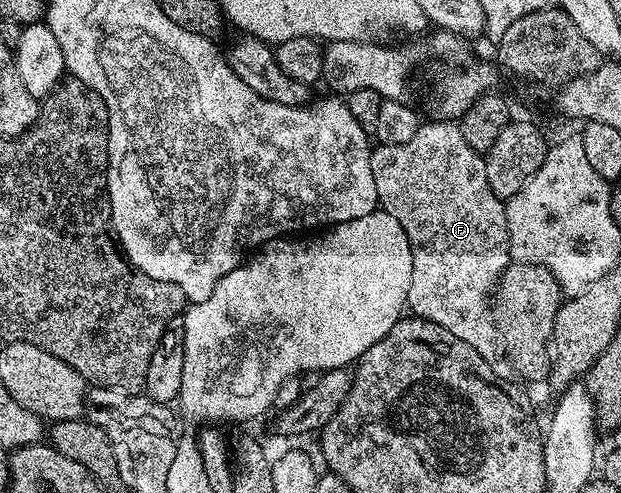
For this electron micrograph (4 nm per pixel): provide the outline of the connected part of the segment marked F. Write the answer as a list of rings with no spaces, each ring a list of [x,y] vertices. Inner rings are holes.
[[[454,121],[433,122],[423,122],[419,126],[416,137],[412,137],[412,141],[404,141],[404,145],[396,145],[395,147],[378,145],[371,150],[372,181],[376,181],[378,207],[392,217],[396,217],[396,221],[400,221],[411,247],[414,248],[412,253],[412,281],[408,285],[408,297],[406,298],[409,314],[420,319],[427,319],[444,329],[448,329],[448,333],[452,333],[455,337],[460,337],[460,341],[472,345],[472,349],[476,349],[476,353],[480,353],[480,357],[484,357],[488,361],[495,361],[494,359],[503,358],[504,351],[500,346],[500,332],[494,326],[491,303],[492,292],[498,286],[498,280],[502,278],[502,274],[505,273],[506,268],[512,262],[506,205],[503,200],[496,197],[496,193],[492,193],[486,176],[486,160],[476,149],[472,149],[472,145],[468,145],[468,141],[464,141],[464,133],[460,133],[458,123]]]

